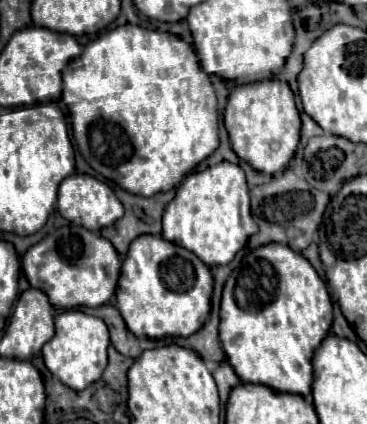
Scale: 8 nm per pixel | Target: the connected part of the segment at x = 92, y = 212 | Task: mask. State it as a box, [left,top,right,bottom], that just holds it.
[58,174,124,232]

